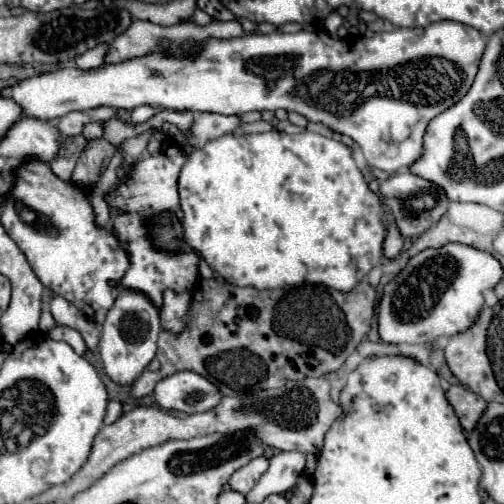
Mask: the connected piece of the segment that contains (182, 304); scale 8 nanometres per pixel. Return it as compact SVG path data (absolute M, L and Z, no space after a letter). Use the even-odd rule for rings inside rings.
M166 291L164 293L164 307L162 307L160 314L161 326L172 333L180 333L182 331L182 317L186 315L190 301L192 301L192 291L186 291L180 295L174 291Z

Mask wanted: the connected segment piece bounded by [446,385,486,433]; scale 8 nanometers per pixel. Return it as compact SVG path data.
M452 385L446 391L446 395L448 395L448 401L454 407L464 431L470 433L476 427L476 421L482 417L484 409L486 409L486 401L464 385Z

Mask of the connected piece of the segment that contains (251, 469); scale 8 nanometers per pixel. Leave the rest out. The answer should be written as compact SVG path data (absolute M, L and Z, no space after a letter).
M256 457L256 459L252 459L246 467L242 467L242 469L238 469L232 477L230 477L230 487L234 489L234 491L240 491L240 493L248 493L252 487L254 487L254 483L262 477L262 473L268 469L268 459L266 457Z

